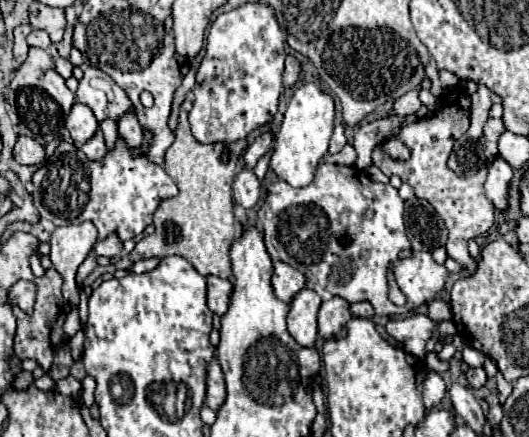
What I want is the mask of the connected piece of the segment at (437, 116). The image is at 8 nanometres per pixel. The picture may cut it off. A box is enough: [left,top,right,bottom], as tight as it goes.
[372,89,506,273]

